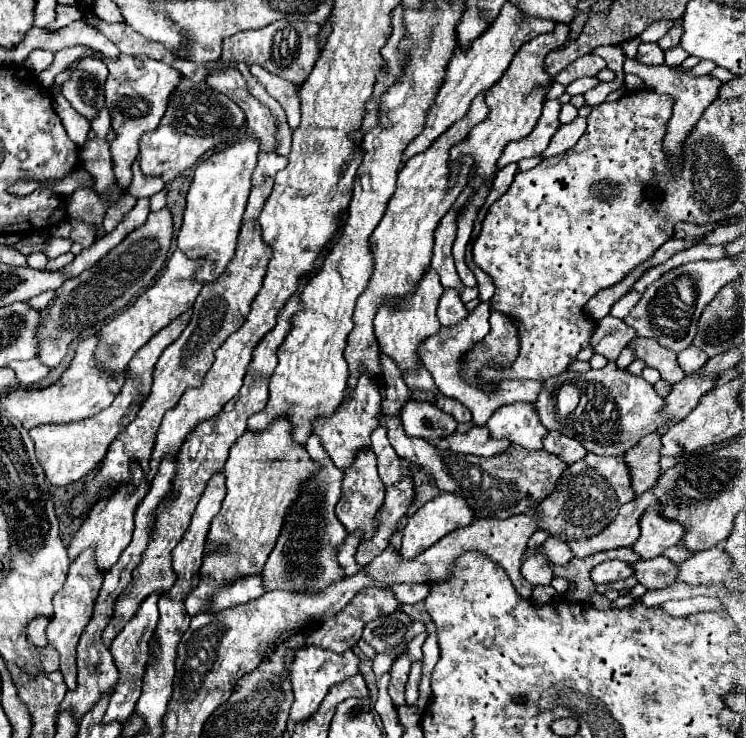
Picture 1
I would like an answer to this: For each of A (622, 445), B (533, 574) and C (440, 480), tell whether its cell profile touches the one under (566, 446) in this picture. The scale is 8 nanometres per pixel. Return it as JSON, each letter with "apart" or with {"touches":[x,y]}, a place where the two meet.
{"A":{"touches":[570,437]},"B":"apart","C":{"touches":[556,455]}}

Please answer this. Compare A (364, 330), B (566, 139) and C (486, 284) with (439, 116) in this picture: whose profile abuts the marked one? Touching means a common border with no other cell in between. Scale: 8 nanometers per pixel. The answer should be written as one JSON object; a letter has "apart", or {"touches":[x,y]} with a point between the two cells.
{"A":{"touches":[447,129]},"B":"apart","C":"apart"}

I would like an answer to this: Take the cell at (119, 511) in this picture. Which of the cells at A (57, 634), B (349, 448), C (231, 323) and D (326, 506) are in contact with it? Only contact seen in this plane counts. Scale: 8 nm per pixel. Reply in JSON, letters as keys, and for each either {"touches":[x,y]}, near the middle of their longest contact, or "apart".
{"A":{"touches":[94,555]},"B":"apart","C":{"touches":[123,483]},"D":"apart"}

